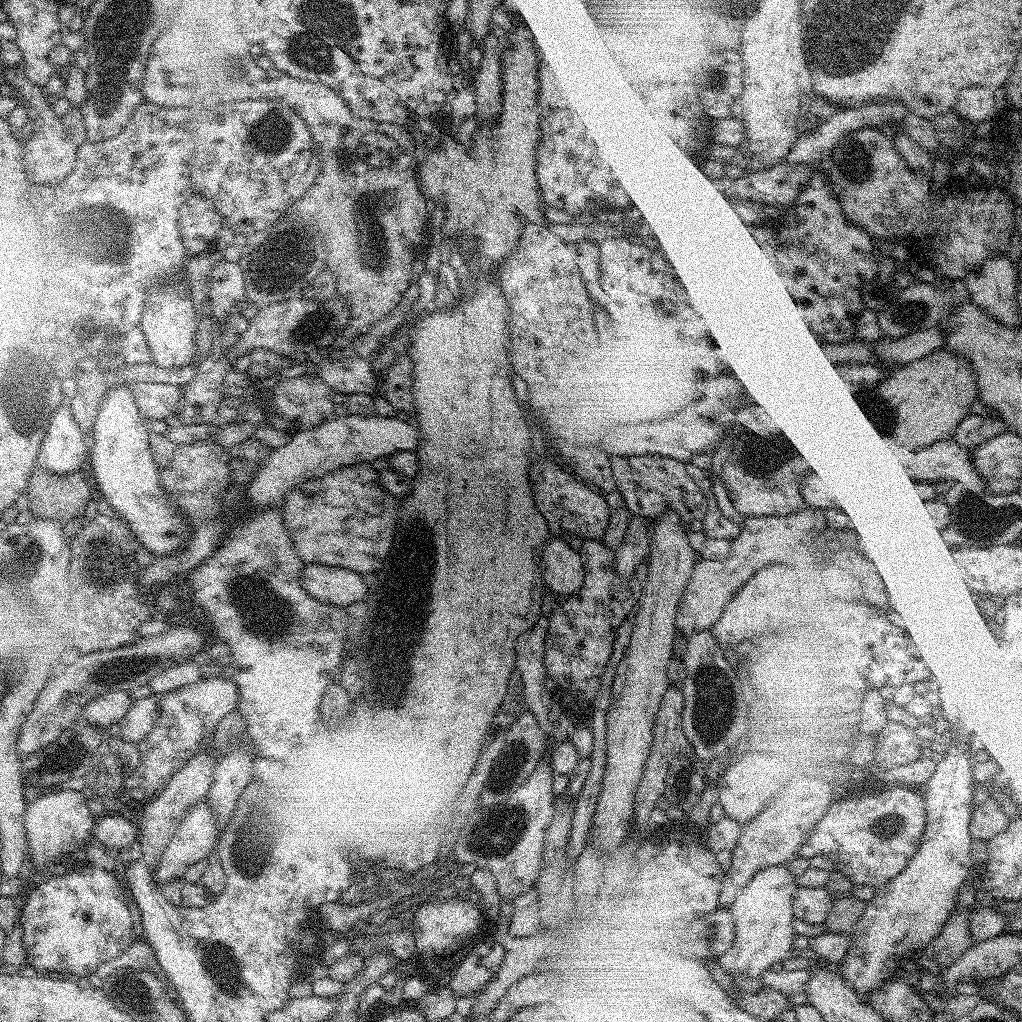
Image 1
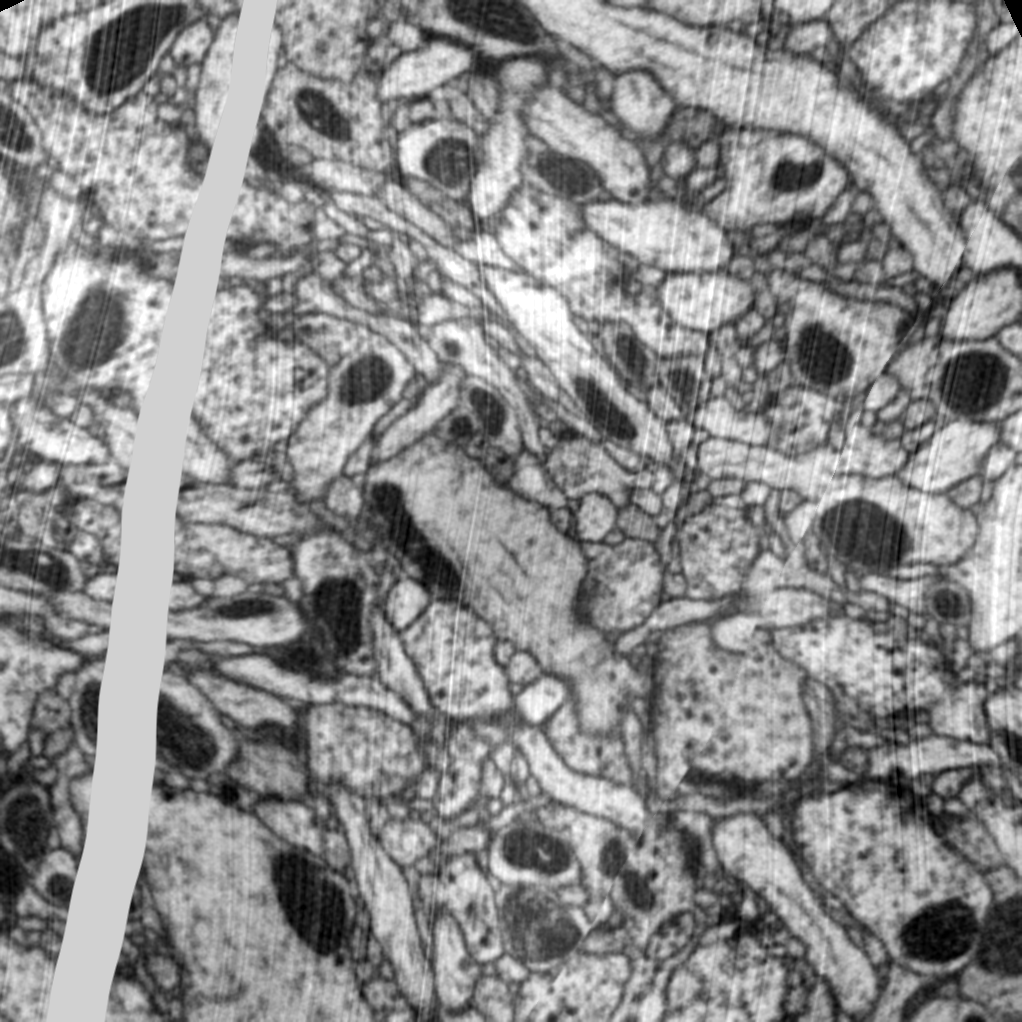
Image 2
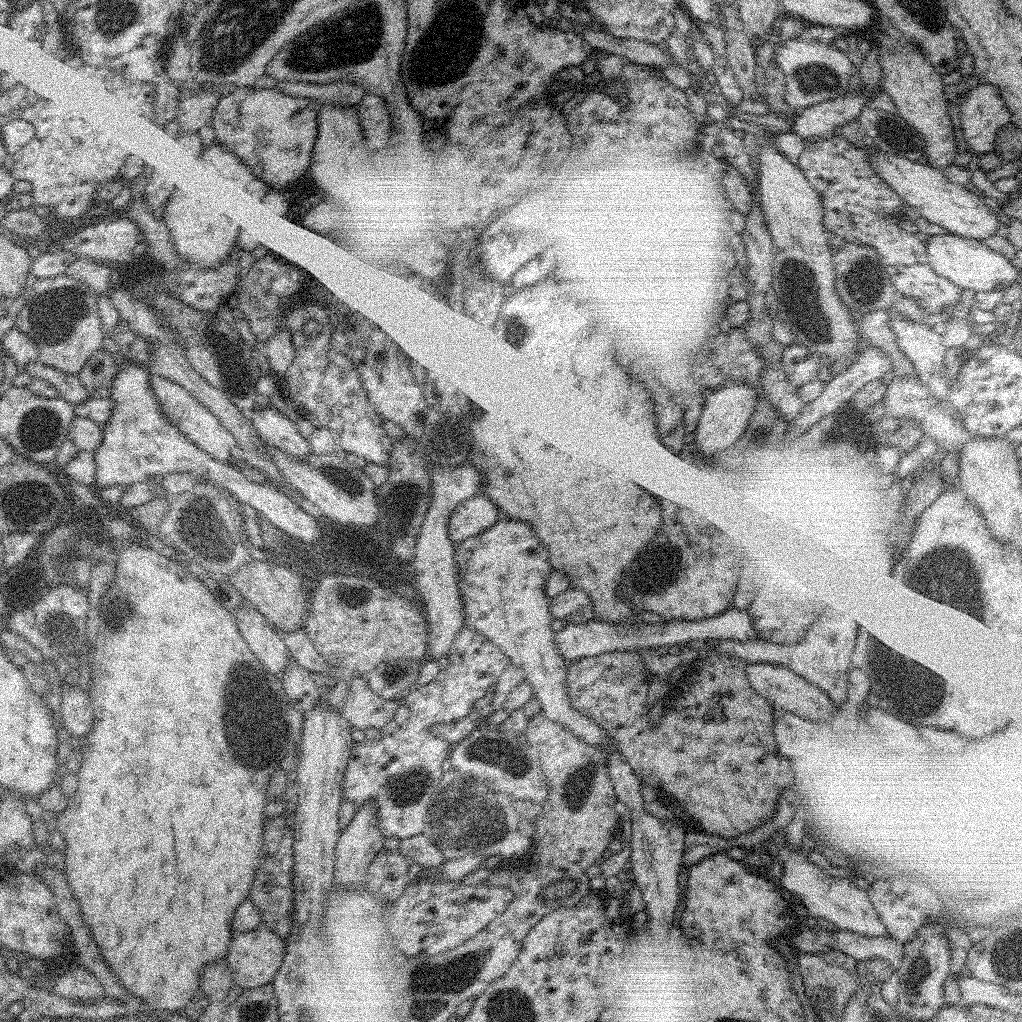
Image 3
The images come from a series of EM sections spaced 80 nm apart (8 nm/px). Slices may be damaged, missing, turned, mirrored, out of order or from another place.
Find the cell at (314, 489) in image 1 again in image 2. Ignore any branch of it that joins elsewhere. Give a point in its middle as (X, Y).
(454, 651)

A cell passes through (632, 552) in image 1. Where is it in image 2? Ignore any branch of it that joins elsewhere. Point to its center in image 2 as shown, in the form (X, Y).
(648, 501)

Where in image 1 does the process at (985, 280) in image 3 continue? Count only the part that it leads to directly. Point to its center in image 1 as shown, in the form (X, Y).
(746, 787)

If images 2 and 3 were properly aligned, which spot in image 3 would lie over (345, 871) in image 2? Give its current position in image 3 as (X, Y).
(295, 712)

